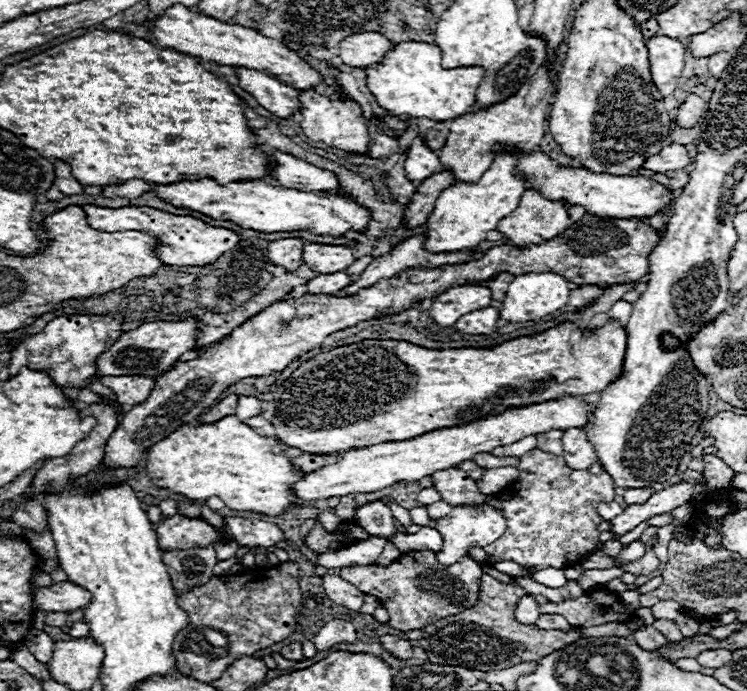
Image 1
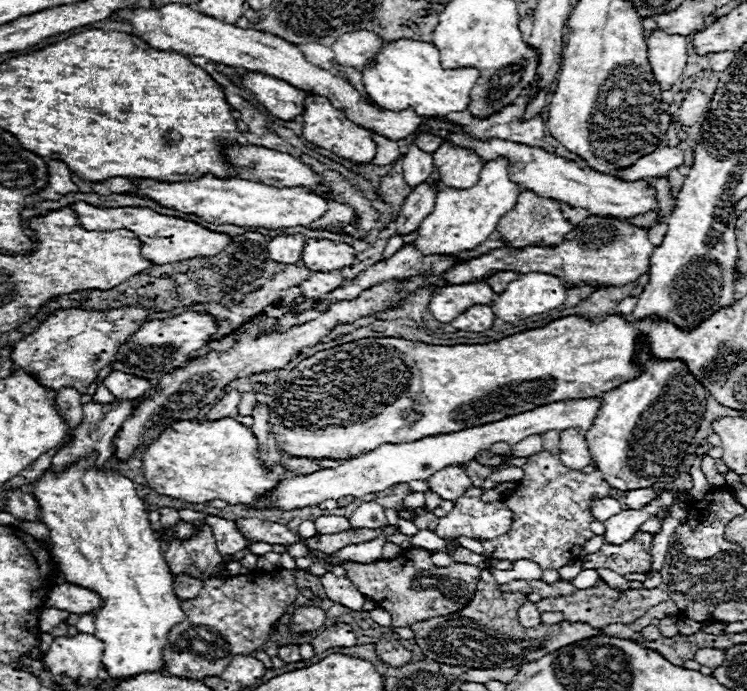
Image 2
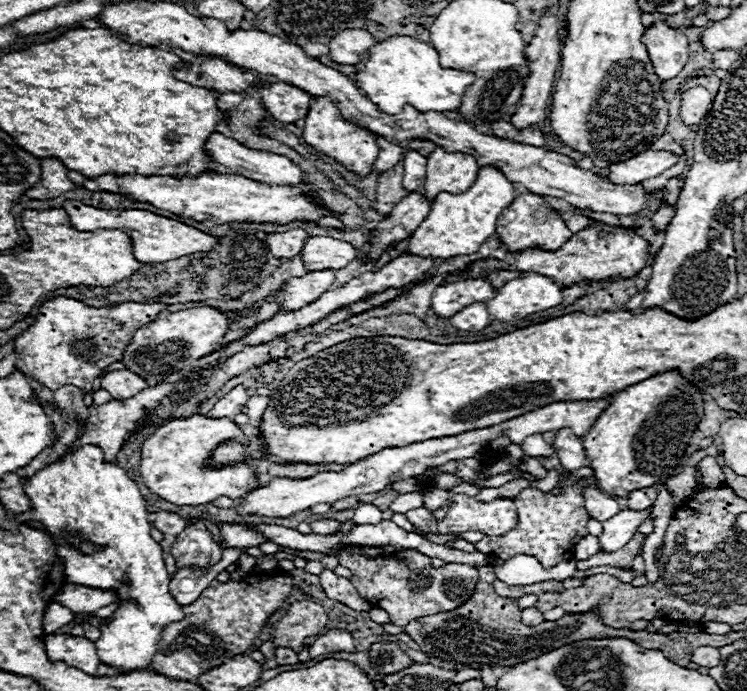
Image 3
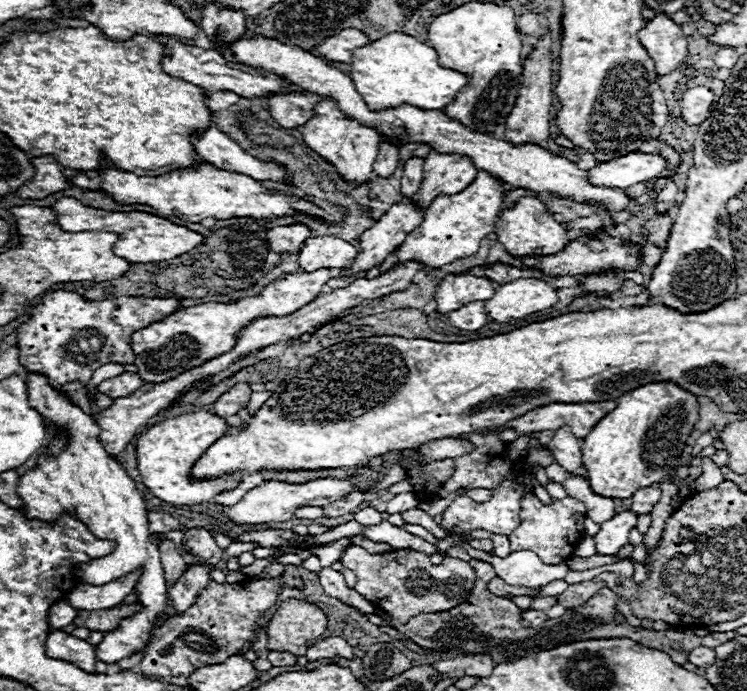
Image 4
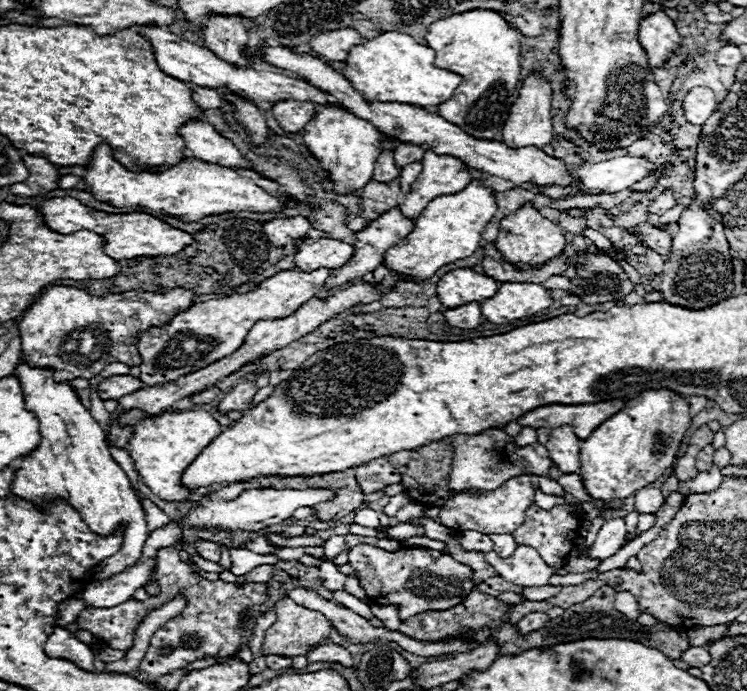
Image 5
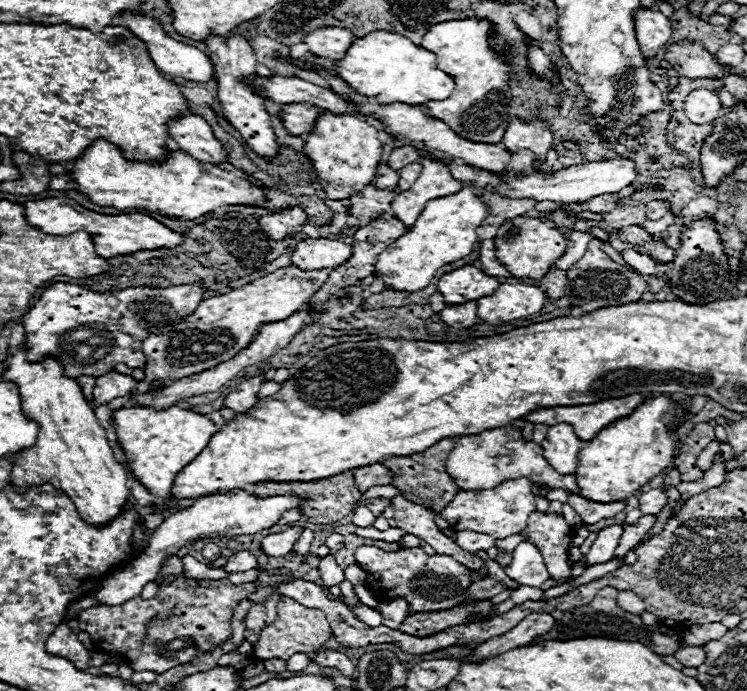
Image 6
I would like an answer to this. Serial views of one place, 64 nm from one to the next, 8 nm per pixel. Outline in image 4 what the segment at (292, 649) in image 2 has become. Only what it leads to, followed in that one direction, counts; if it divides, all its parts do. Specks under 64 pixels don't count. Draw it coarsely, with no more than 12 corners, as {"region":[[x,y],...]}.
{"region":[[268,652],[268,662],[276,668],[294,666],[290,652]]}

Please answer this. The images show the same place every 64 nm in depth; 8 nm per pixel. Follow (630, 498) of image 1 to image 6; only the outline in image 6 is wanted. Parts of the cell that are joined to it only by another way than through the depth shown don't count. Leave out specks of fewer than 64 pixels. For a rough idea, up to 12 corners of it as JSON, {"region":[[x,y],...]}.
{"region":[[664,490],[640,496],[642,514],[660,514],[668,504]]}

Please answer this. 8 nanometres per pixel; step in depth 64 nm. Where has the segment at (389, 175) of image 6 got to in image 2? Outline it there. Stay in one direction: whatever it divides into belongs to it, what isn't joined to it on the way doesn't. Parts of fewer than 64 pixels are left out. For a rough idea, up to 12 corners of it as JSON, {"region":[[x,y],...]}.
{"region":[[372,132],[376,156],[372,164],[394,164],[402,154],[400,146]]}

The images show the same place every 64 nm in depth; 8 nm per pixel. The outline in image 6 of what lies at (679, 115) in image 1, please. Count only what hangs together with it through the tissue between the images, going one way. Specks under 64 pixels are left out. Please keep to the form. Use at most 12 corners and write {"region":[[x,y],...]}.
{"region":[[698,88],[686,96],[684,110],[694,124],[720,116],[718,94]]}

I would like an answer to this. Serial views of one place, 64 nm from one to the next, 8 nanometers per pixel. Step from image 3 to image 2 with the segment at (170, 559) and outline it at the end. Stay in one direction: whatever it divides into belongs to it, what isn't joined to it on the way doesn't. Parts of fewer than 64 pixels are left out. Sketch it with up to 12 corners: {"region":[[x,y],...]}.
{"region":[[172,508],[160,510],[162,530],[172,530],[178,512]]}

